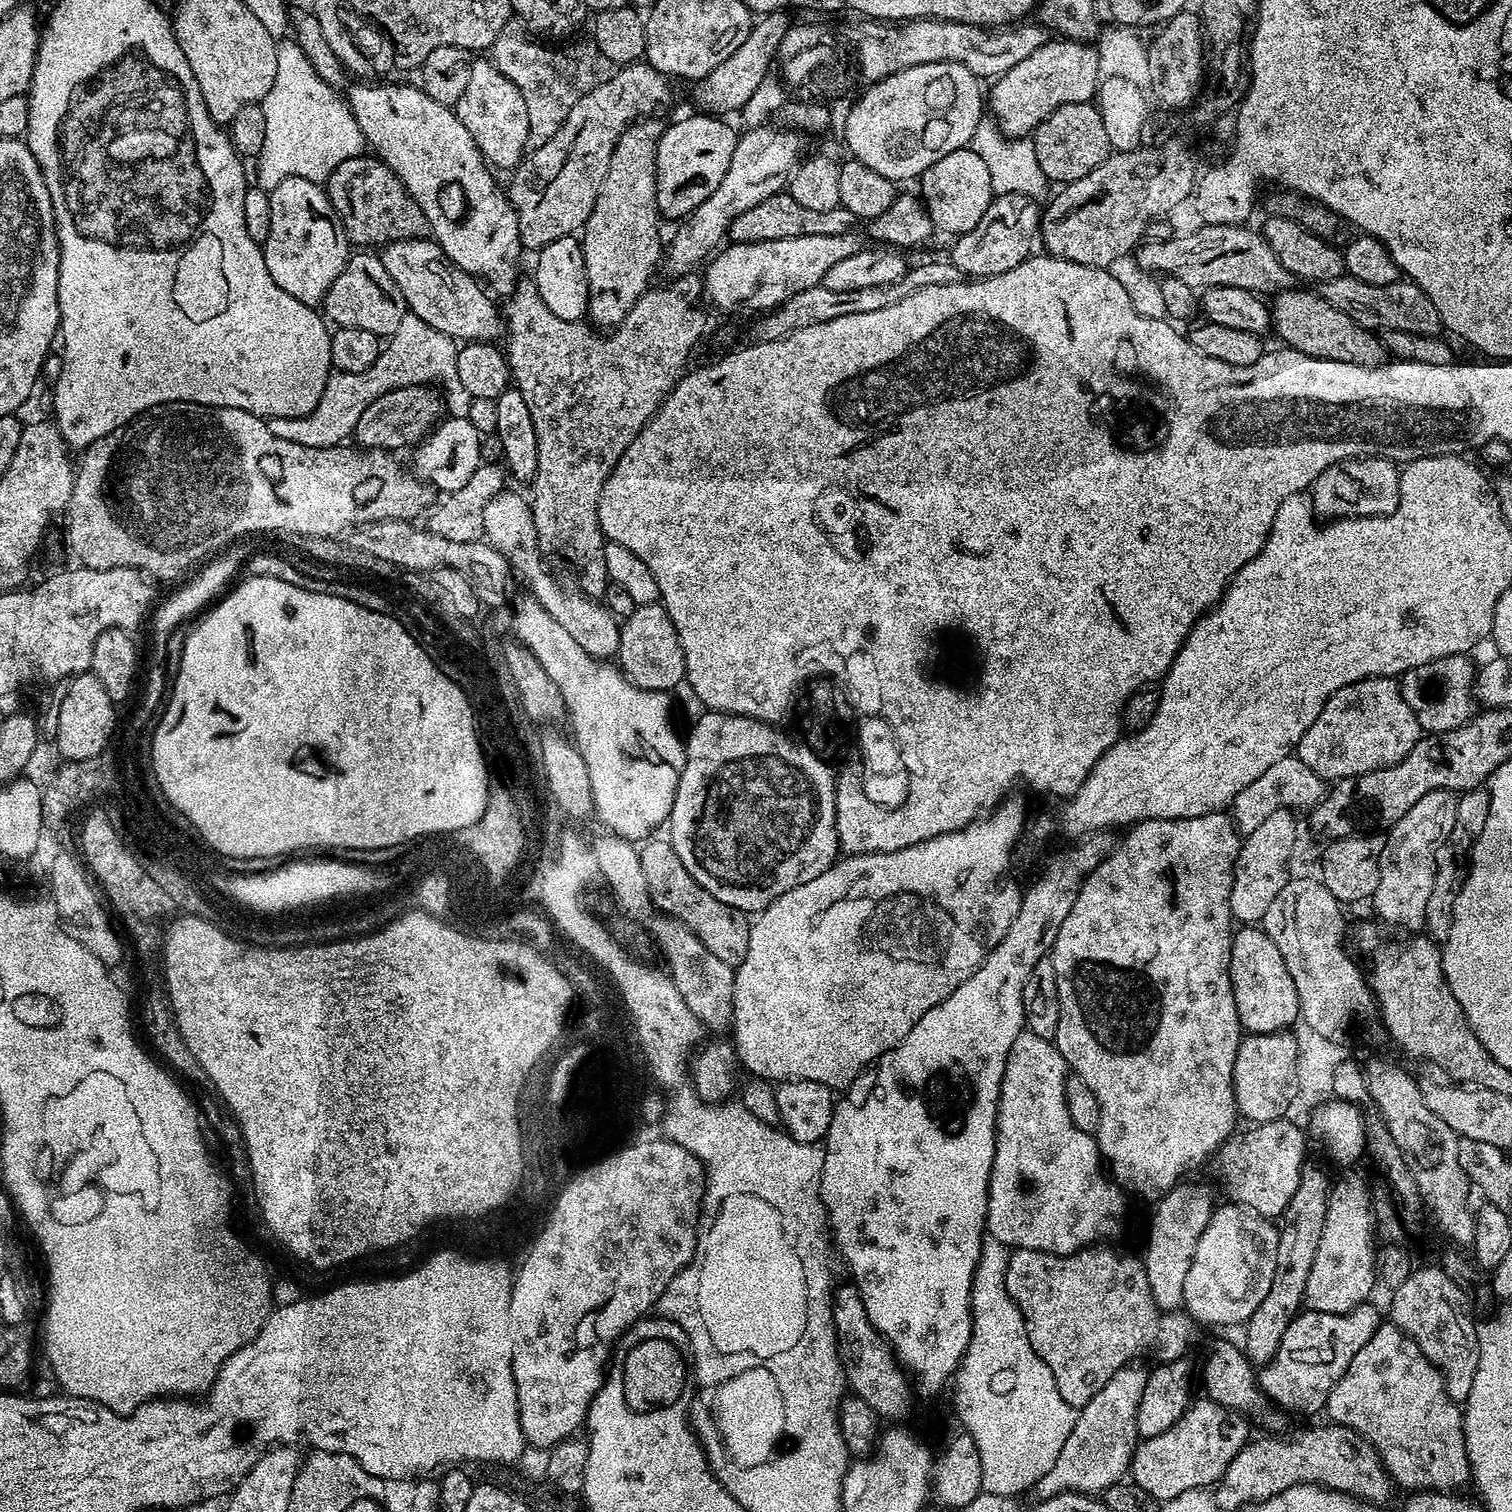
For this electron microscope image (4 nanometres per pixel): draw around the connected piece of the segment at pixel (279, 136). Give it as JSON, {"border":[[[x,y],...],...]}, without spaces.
{"border":[[[284,38],[276,45],[278,54],[278,74],[274,74],[274,86],[265,94],[262,107],[266,114],[266,142],[262,142],[256,164],[255,183],[265,190],[278,186],[286,178],[306,178],[310,182],[323,185],[328,175],[342,162],[355,156],[365,155],[366,141],[358,122],[354,118],[351,107],[340,101],[341,93],[330,87],[322,78],[318,78],[318,70],[310,66],[310,58],[302,52],[295,39]]]}

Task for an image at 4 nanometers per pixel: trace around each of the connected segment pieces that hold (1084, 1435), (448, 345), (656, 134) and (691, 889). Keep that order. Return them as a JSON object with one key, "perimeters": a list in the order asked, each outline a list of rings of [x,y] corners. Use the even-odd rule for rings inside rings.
{"perimeters":[[[[1133,1362],[1117,1370],[1114,1378],[1110,1378],[1110,1382],[1106,1382],[1106,1386],[1102,1386],[1102,1390],[1098,1390],[1098,1394],[1094,1394],[1094,1398],[1090,1398],[1090,1402],[1079,1409],[1074,1430],[1070,1430],[1070,1438],[1066,1438],[1066,1446],[1062,1446],[1062,1454],[1058,1456],[1054,1466],[1050,1466],[1050,1470],[1046,1470],[1046,1474],[1042,1474],[1042,1478],[1032,1485],[1030,1496],[1033,1496],[1033,1501],[1054,1498],[1063,1492],[1103,1494],[1111,1484],[1119,1484],[1125,1479],[1132,1455],[1136,1452],[1136,1419],[1149,1374],[1147,1367],[1139,1368],[1138,1365],[1139,1363]]],[[[411,312],[404,313],[400,327],[391,333],[386,347],[376,359],[376,367],[362,374],[333,371],[326,382],[326,390],[318,402],[316,411],[302,417],[271,417],[267,421],[268,429],[278,438],[286,438],[286,442],[298,442],[311,448],[334,448],[345,443],[344,440],[353,435],[358,426],[358,418],[362,418],[362,410],[374,402],[382,394],[395,388],[410,385],[442,383],[442,398],[445,409],[453,419],[467,419],[472,405],[472,395],[462,382],[456,379],[457,341],[448,335],[432,328],[422,318]]],[[[660,118],[637,119],[636,123],[629,124],[622,138],[618,138],[610,158],[610,170],[602,182],[594,210],[582,229],[584,265],[588,279],[588,316],[593,325],[601,324],[596,326],[604,330],[615,329],[628,317],[629,310],[640,301],[640,295],[647,292],[653,283],[652,271],[658,268],[662,260],[660,228],[656,225],[662,220],[656,201],[656,151],[666,124],[656,119]]],[[[649,839],[640,848],[642,874],[646,876],[646,886],[652,901],[660,911],[681,920],[702,941],[706,950],[710,950],[710,954],[722,958],[722,962],[733,966],[741,964],[748,949],[749,917],[739,908],[726,906],[726,902],[718,902],[718,898],[710,894],[710,890],[698,886],[690,870],[686,870],[678,854],[674,854],[667,839],[656,839]]]]}

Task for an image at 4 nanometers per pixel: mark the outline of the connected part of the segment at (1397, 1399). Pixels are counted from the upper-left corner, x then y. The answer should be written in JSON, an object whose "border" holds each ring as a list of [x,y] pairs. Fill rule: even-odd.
{"border":[[[1391,1322],[1381,1323],[1380,1328],[1354,1354],[1354,1362],[1330,1390],[1326,1416],[1331,1423],[1350,1428],[1369,1440],[1380,1453],[1384,1467],[1397,1485],[1407,1490],[1429,1492],[1456,1492],[1472,1480],[1472,1466],[1466,1452],[1464,1413],[1461,1405],[1450,1398],[1444,1375],[1428,1361],[1426,1354],[1400,1328]]]}

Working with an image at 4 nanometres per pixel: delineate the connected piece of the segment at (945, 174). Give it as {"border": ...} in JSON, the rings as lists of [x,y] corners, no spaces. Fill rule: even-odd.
{"border":[[[972,147],[959,148],[934,162],[918,178],[919,195],[928,210],[928,217],[932,220],[933,229],[951,234],[959,234],[966,230],[974,230],[982,214],[990,206],[993,198],[990,169],[978,154],[974,154]]]}

